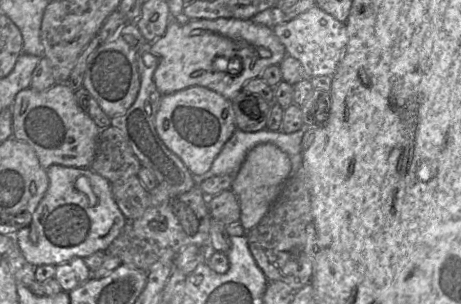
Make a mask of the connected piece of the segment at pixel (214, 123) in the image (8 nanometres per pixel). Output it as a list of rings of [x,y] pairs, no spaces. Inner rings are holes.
[[[192,86],[162,95],[155,126],[163,143],[182,160],[195,177],[201,177],[210,169],[223,145],[237,129],[230,101],[221,94],[202,86]]]

